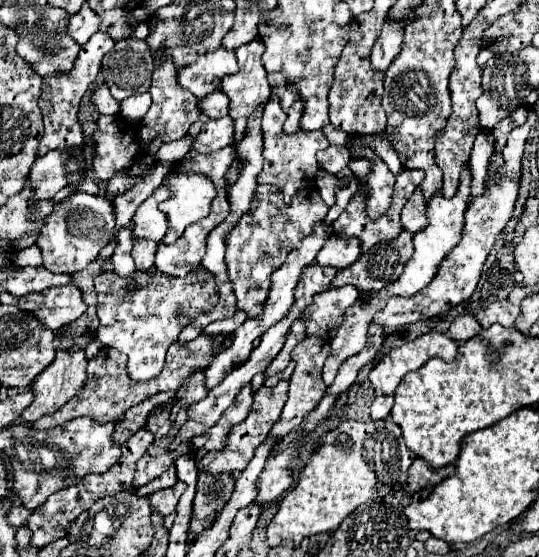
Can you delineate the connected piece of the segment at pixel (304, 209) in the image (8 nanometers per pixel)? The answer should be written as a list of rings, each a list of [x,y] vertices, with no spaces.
[[[257,186],[255,196],[251,200],[251,208],[241,216],[239,224],[227,236],[227,266],[229,278],[233,282],[233,290],[237,296],[237,308],[247,314],[247,318],[255,318],[255,314],[263,314],[263,302],[267,302],[267,294],[271,290],[271,274],[285,262],[287,254],[299,244],[301,238],[311,234],[315,222],[323,220],[329,212],[329,206],[321,200],[315,188],[307,188],[293,198],[291,206],[277,202],[275,212],[263,218],[263,186]]]

